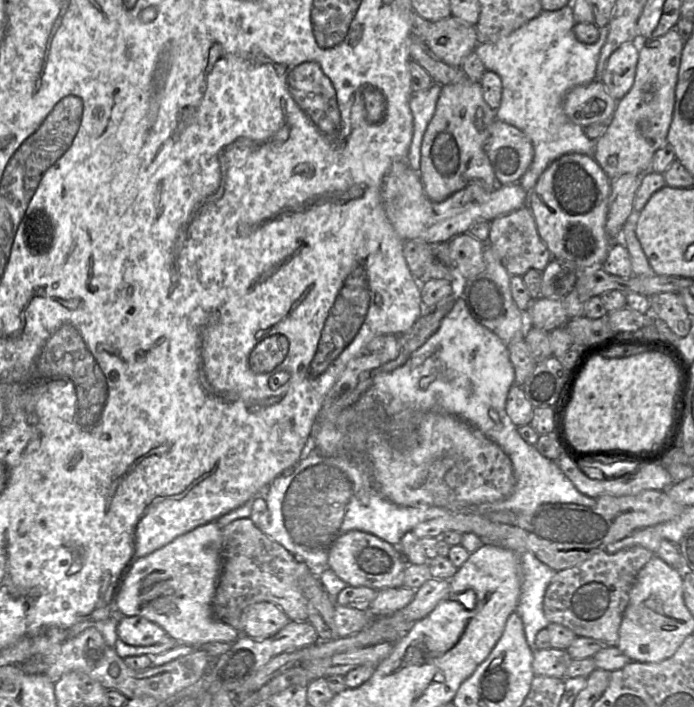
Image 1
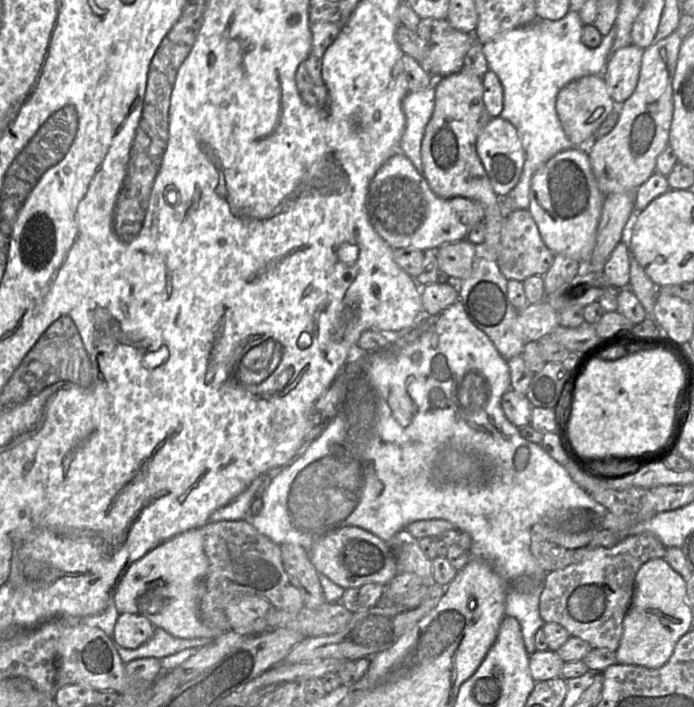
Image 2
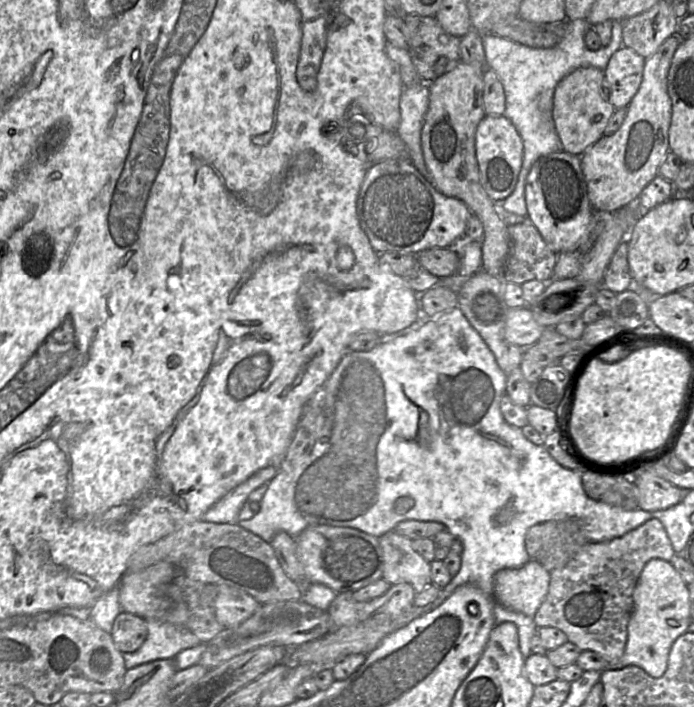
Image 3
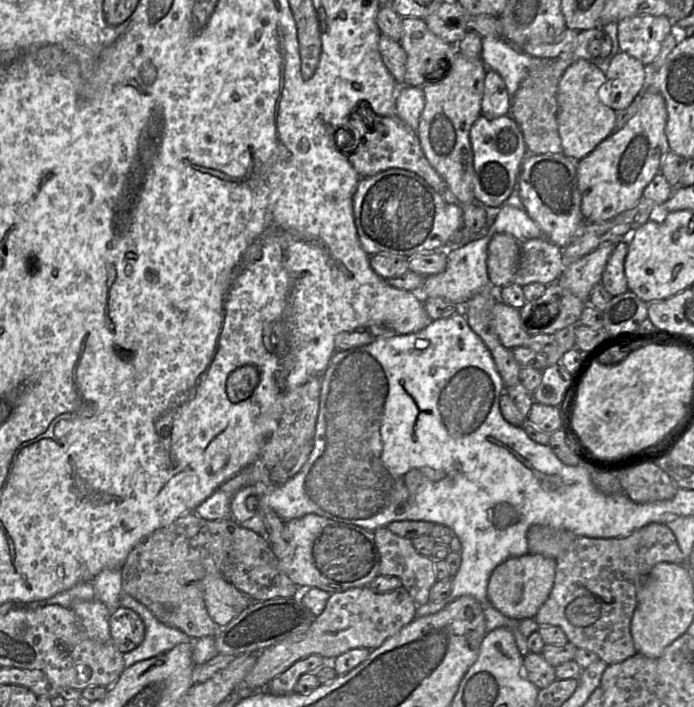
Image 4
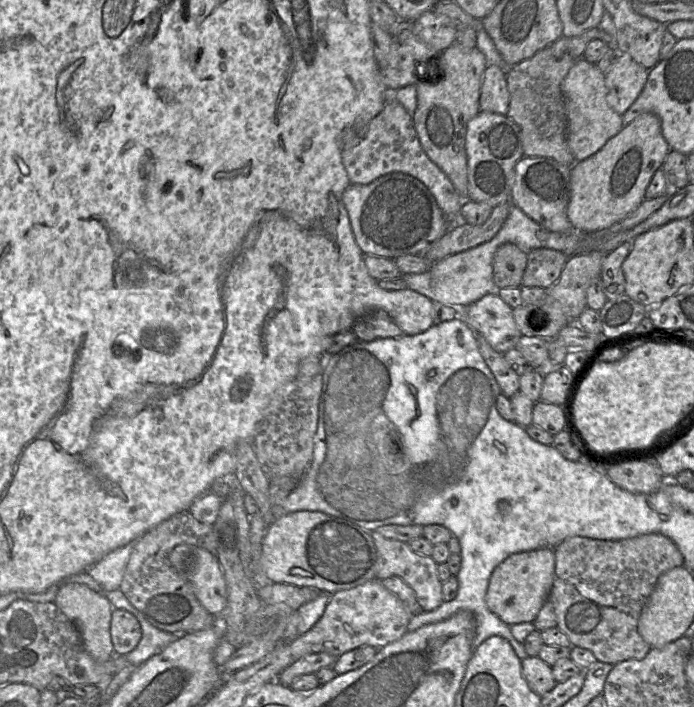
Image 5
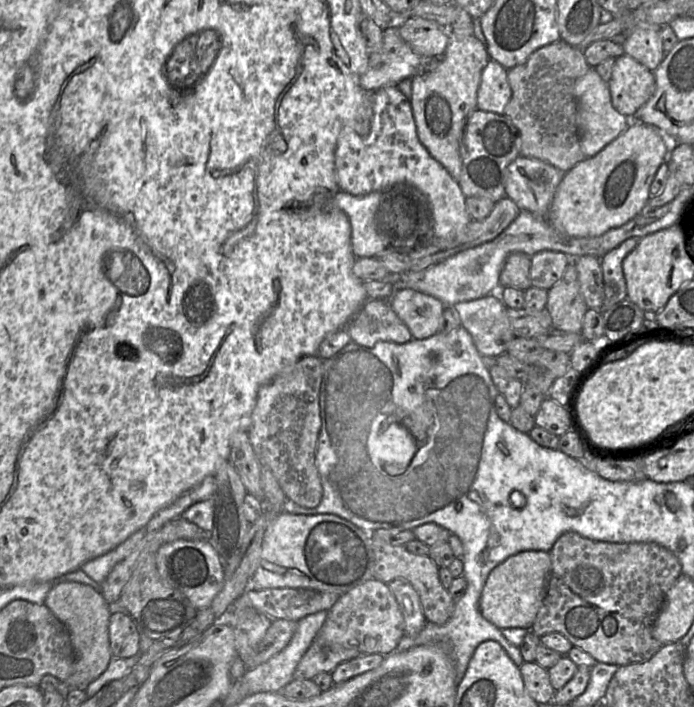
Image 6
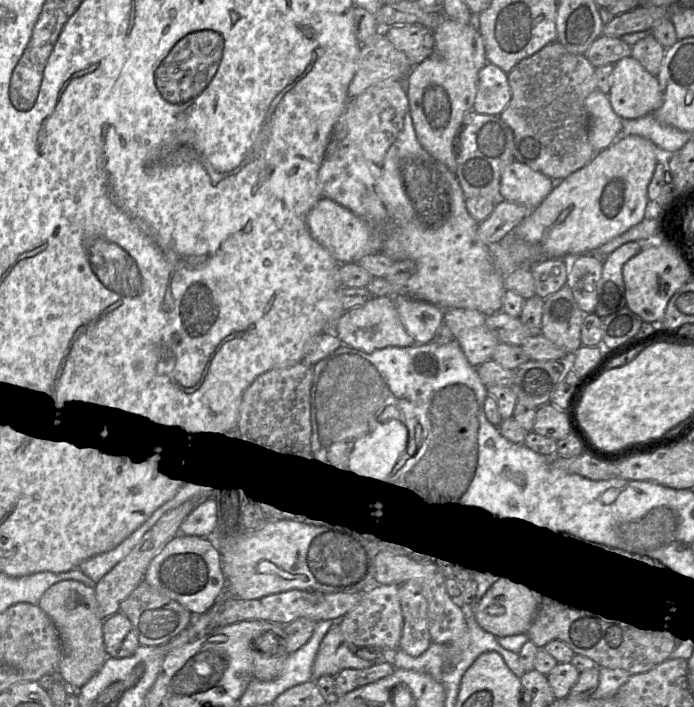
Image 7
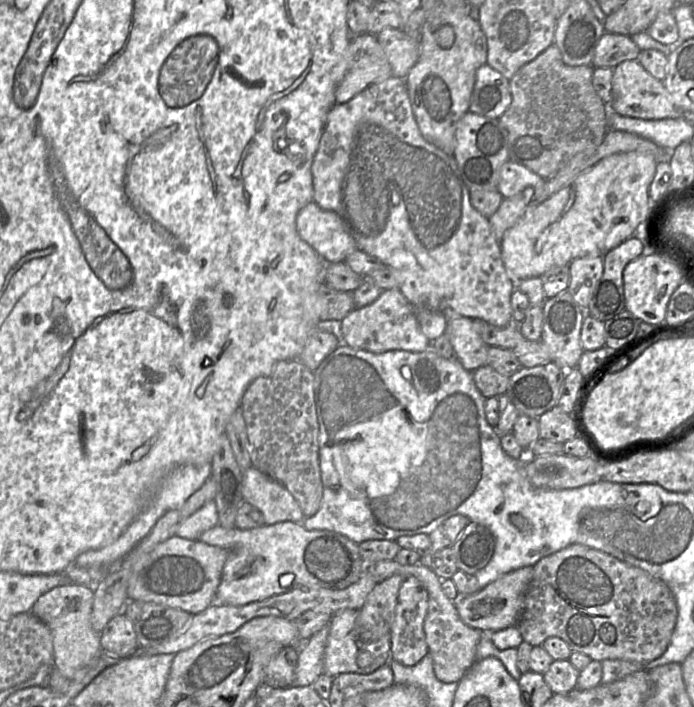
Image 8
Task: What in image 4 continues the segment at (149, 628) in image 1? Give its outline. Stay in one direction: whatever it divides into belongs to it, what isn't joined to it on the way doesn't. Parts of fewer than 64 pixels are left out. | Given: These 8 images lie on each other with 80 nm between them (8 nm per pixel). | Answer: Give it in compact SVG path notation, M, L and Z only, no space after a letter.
M119 606L111 613L110 635L116 648L124 654L142 643L145 625L135 611Z

